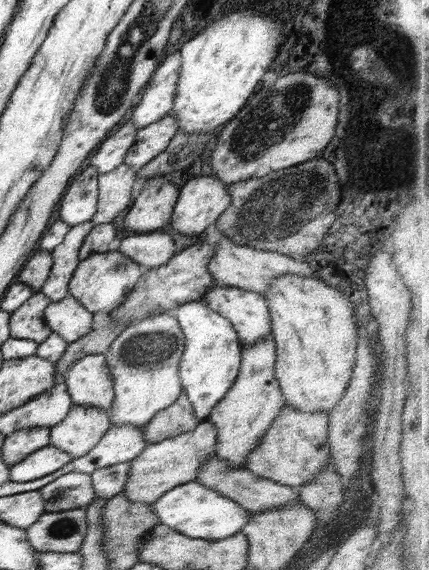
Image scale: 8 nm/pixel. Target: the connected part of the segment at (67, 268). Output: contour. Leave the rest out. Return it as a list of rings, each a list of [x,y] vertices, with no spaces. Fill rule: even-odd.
[[[92,221],[72,226],[64,236],[64,241],[51,251],[53,266],[41,292],[52,302],[58,302],[69,295],[69,281],[81,262],[78,250],[93,226]]]

